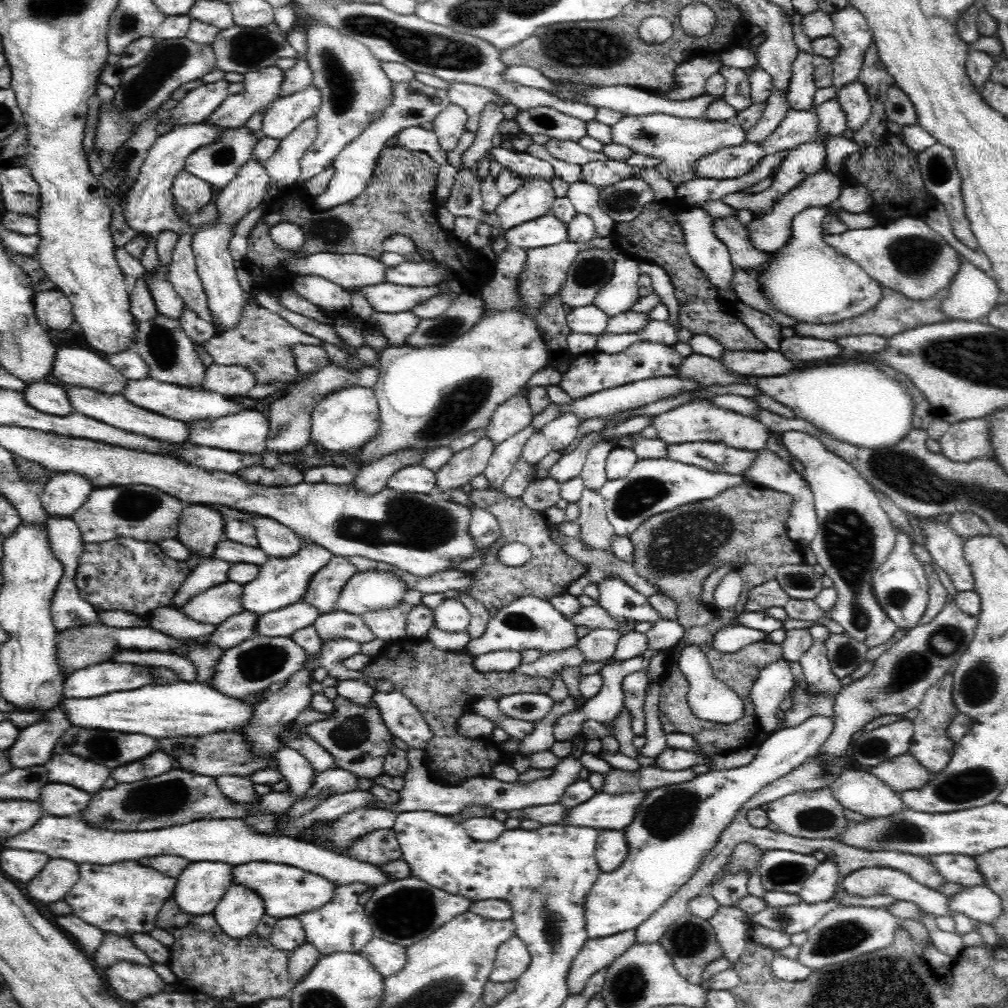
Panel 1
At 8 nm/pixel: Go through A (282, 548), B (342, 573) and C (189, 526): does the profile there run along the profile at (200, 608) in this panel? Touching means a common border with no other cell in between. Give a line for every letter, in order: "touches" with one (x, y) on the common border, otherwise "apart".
A: apart
B: apart
C: apart

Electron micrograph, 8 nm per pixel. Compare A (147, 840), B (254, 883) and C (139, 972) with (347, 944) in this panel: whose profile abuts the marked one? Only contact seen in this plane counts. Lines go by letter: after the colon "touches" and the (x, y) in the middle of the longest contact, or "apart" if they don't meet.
A: touches (355, 882)
B: touches (319, 907)
C: apart

